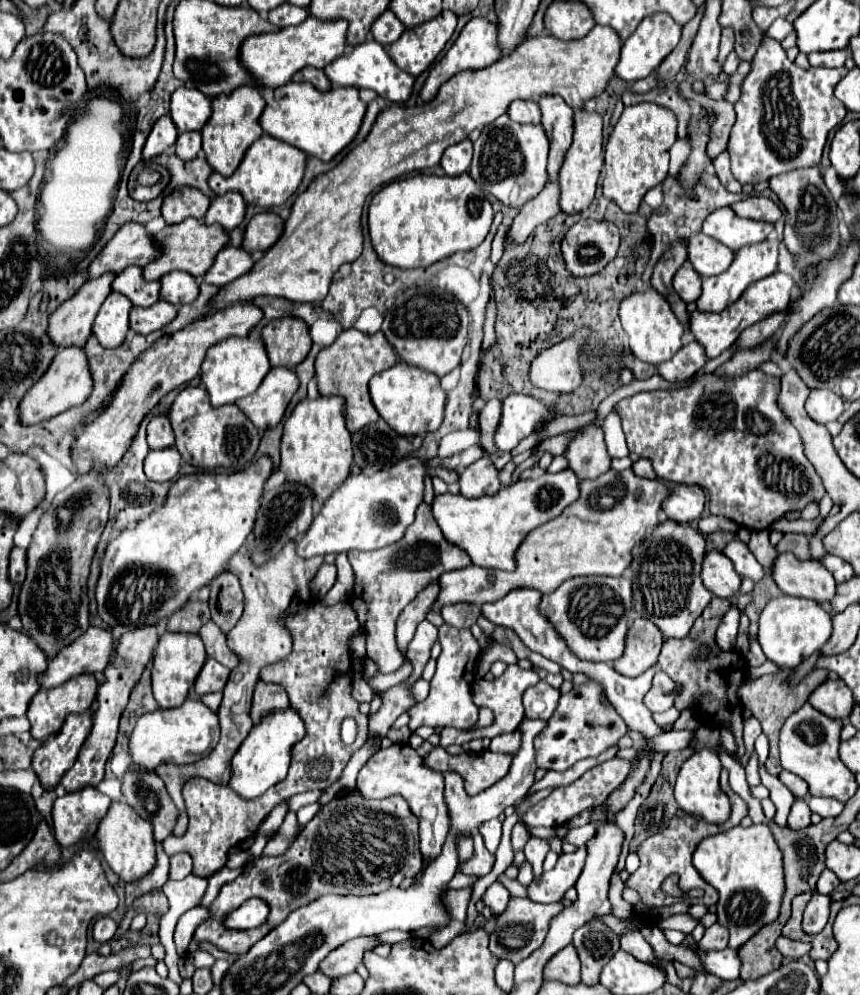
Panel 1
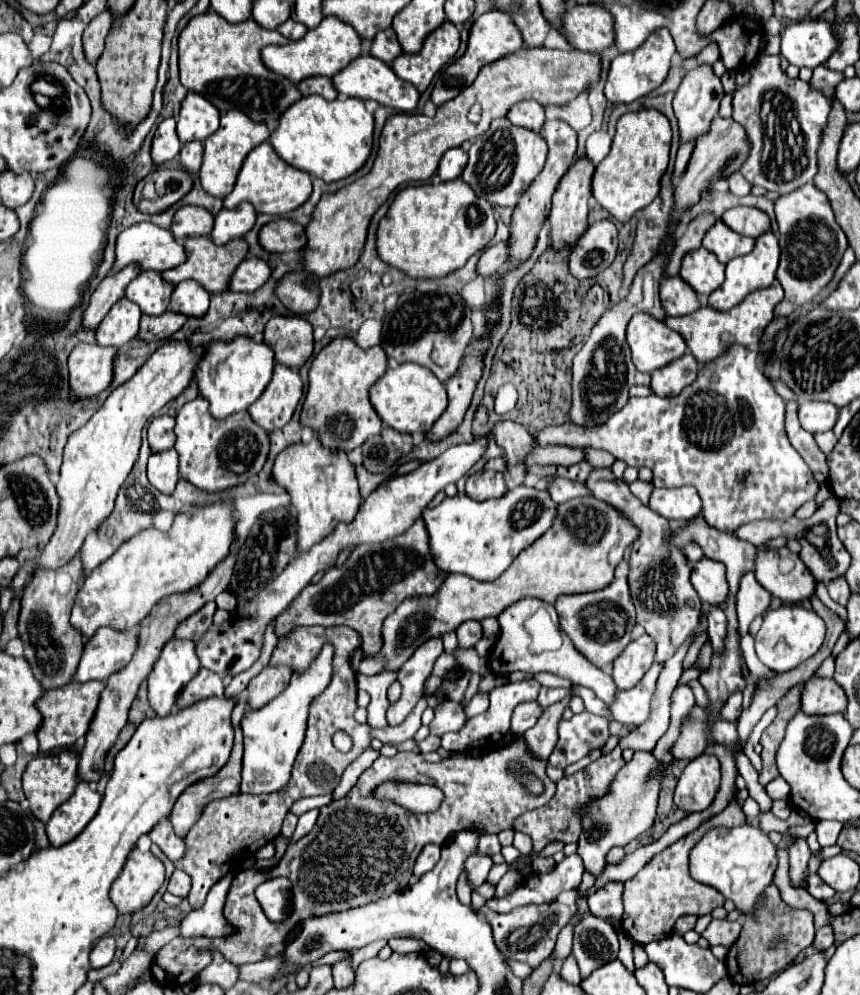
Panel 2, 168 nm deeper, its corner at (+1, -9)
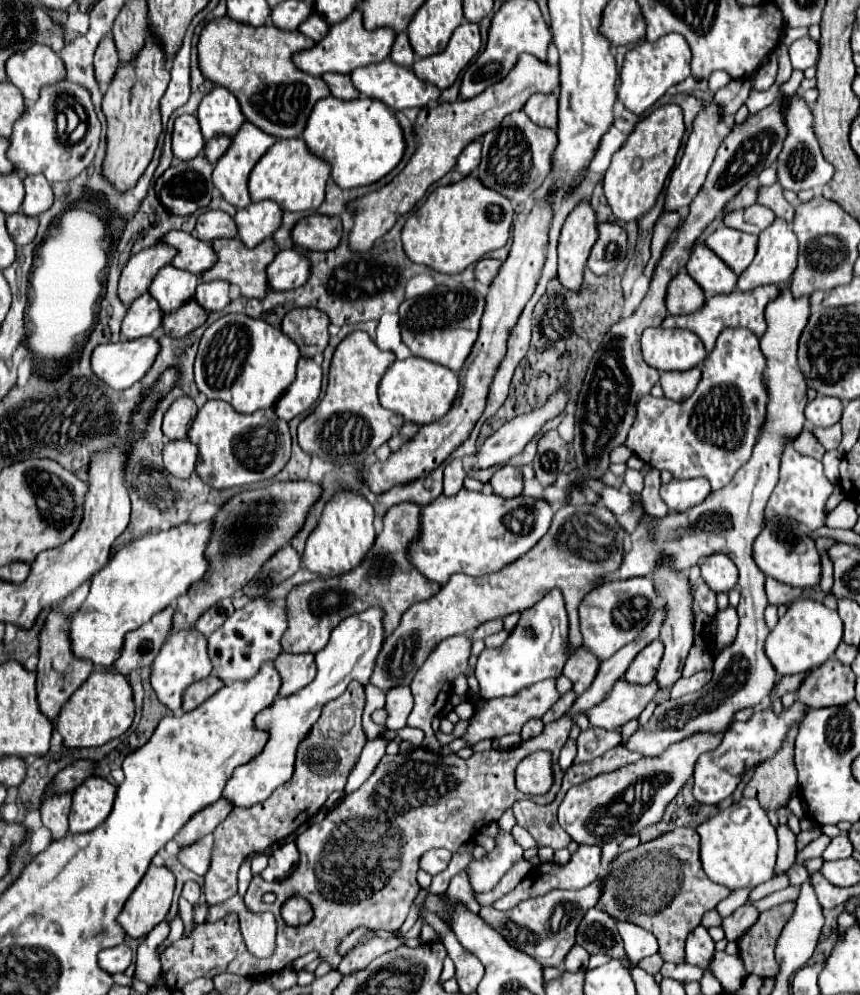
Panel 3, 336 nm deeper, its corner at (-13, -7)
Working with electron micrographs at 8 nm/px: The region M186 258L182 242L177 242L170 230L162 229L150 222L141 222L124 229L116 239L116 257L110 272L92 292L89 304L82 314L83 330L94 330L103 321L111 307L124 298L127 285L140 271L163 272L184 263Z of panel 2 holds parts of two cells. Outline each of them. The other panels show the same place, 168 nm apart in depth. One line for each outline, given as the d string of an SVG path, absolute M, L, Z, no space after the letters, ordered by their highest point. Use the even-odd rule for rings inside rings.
M141 222L124 229L116 239L116 257L110 272L118 273L127 266L136 266L140 271L163 272L184 263L186 258L182 242L177 242L170 230L150 222Z
M136 266L124 267L118 273L109 272L96 289L92 292L89 304L82 314L83 330L94 330L103 321L111 307L124 298L127 285L139 275L139 268Z

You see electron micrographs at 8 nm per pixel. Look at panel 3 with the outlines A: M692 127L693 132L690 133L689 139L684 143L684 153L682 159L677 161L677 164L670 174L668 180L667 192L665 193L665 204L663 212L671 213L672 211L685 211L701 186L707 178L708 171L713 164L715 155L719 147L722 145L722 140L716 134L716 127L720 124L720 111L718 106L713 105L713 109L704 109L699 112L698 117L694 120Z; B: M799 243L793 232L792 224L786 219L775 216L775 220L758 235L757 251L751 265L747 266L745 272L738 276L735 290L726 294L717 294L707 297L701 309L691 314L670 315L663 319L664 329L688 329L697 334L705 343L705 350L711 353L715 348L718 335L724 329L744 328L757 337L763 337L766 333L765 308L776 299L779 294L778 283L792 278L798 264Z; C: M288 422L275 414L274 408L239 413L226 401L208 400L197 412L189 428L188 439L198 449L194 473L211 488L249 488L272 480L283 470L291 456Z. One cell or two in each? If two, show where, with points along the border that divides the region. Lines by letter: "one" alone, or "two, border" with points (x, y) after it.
A: one
B: two, border (777, 285), (767, 283), (744, 291), (736, 288)
C: one

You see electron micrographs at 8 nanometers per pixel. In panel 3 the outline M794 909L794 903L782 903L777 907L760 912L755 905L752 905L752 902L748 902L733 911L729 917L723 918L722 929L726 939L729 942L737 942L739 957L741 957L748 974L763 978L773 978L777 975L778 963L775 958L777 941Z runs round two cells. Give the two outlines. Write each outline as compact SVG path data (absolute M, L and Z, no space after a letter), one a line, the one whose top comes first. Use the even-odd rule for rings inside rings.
M752 902L745 903L739 907L729 917L723 918L722 929L727 941L734 942L743 936L747 929L759 918L760 911L752 905Z
M782 903L777 907L760 912L757 921L747 929L743 936L736 940L739 957L741 957L748 974L754 974L763 978L773 978L777 975L778 963L775 958L777 941L794 909L794 903Z

